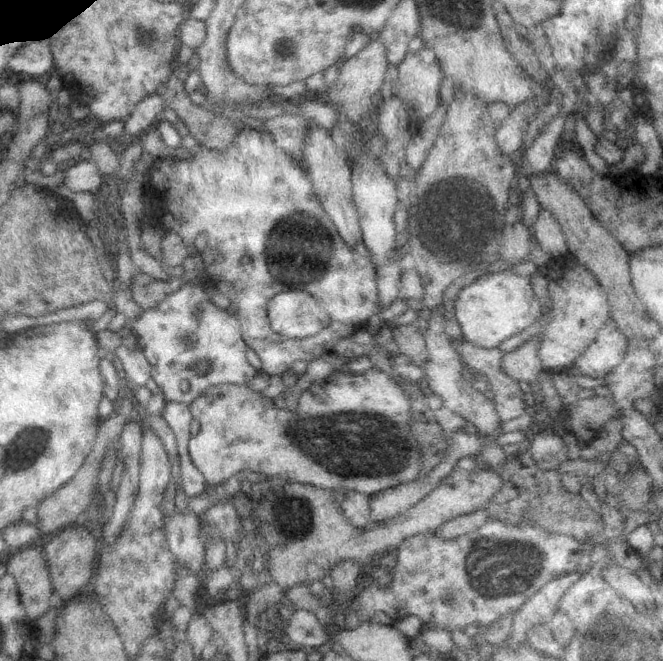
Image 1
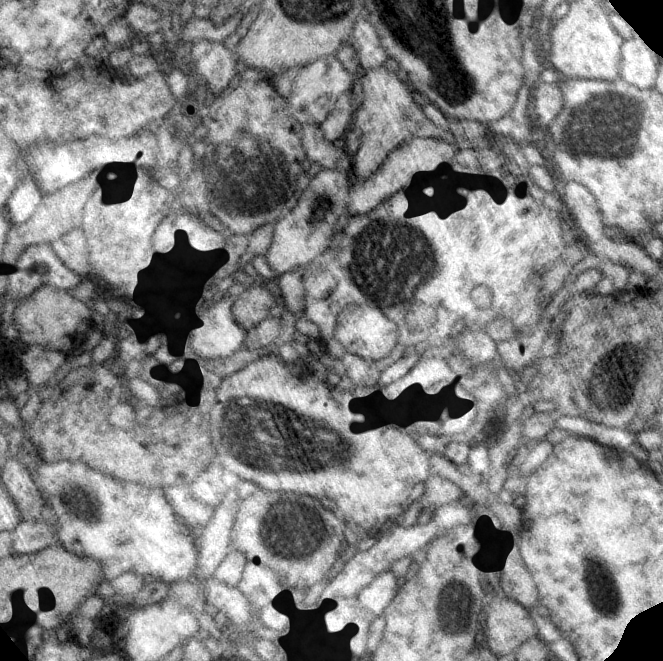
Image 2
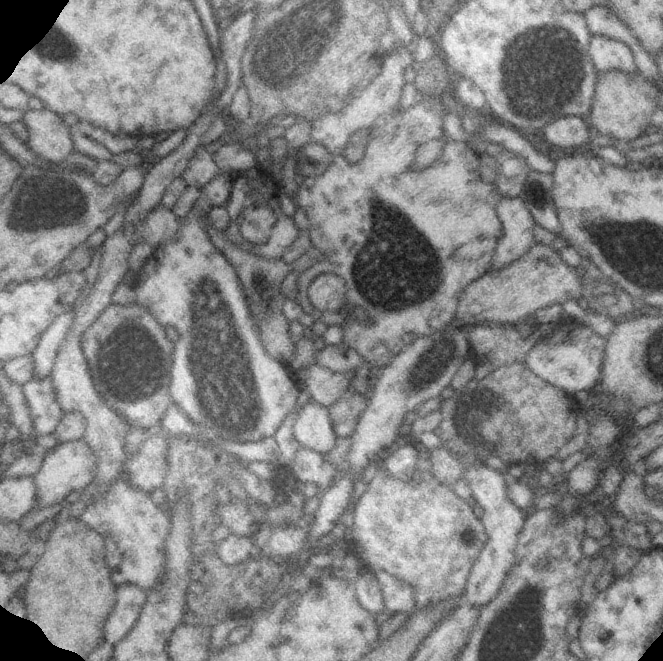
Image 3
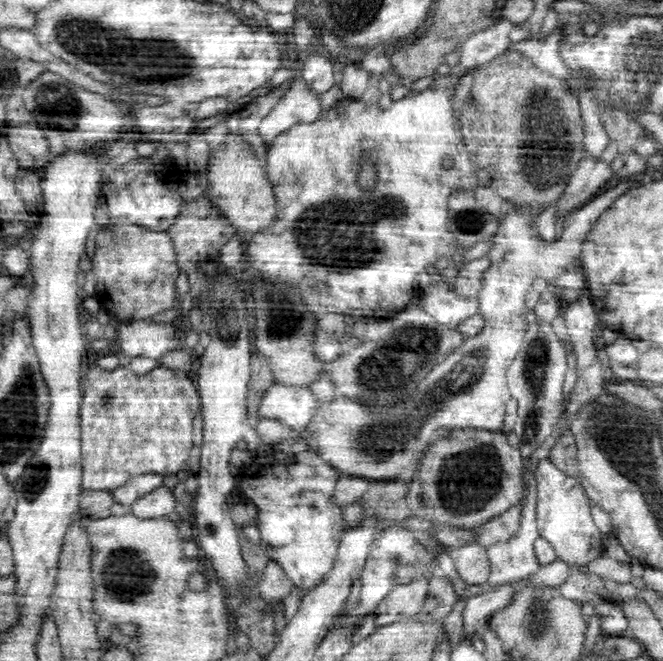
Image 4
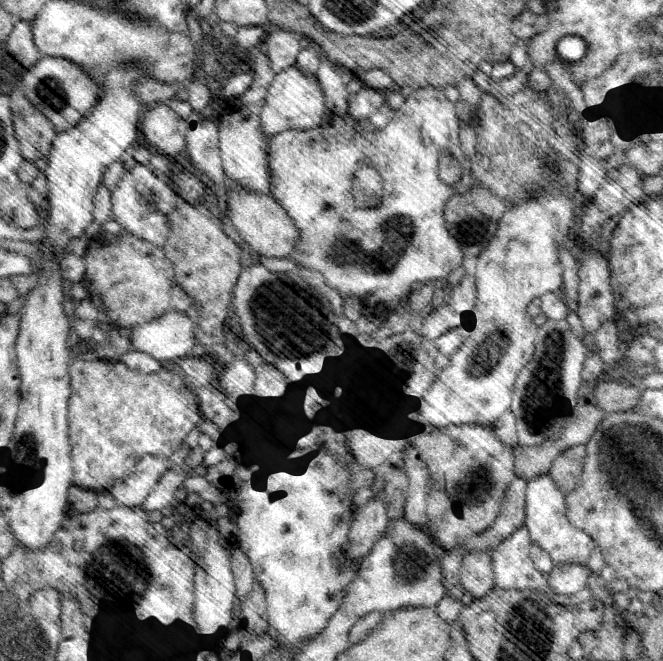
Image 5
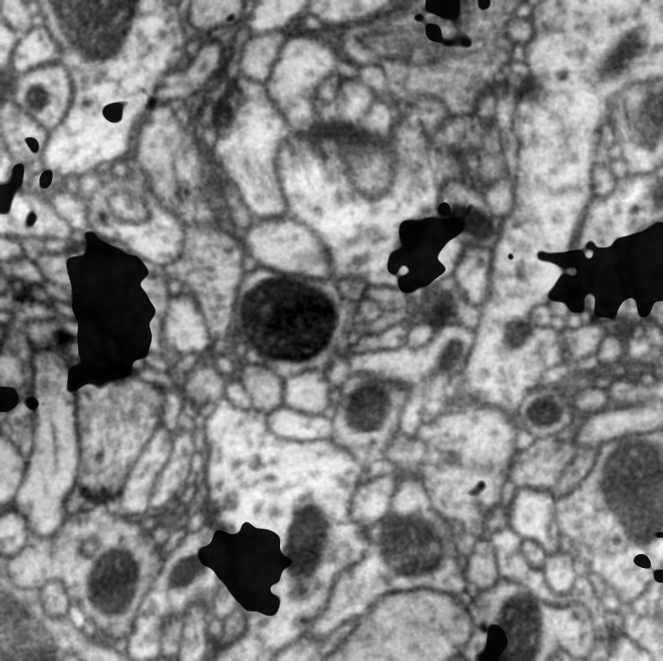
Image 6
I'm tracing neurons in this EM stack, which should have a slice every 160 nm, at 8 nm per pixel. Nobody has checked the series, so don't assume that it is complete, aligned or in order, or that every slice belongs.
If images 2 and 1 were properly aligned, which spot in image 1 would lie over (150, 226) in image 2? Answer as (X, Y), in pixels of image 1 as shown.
(541, 307)

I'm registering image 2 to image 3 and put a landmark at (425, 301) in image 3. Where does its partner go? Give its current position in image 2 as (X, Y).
(363, 237)

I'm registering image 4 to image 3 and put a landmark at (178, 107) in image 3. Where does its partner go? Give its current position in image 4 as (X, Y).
(589, 264)

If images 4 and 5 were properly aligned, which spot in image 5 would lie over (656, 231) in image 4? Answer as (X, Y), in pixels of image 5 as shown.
(662, 238)

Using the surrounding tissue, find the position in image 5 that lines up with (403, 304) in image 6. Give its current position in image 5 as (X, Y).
(397, 309)

